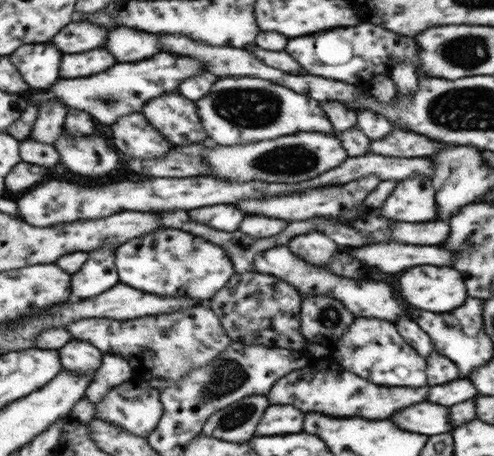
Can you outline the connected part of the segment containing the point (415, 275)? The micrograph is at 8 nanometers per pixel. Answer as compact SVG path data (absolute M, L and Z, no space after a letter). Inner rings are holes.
M410 268L398 278L398 288L408 304L430 312L450 312L466 300L464 280L454 268Z

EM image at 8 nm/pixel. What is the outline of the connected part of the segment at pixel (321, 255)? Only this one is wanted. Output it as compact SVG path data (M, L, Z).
M308 232L308 234L294 236L288 242L288 246L302 260L318 266L329 263L333 259L332 256L338 252L338 246L320 232Z

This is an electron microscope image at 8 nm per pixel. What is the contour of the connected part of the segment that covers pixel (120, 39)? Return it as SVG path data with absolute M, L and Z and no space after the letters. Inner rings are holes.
M116 28L110 32L106 48L118 62L136 62L158 54L158 36L134 28Z

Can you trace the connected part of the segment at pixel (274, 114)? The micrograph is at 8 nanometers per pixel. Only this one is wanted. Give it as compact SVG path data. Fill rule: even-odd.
M222 78L196 104L207 136L222 146L274 140L296 132L334 134L332 124L324 116L318 100L310 100L308 96L292 92L290 88L260 78Z

